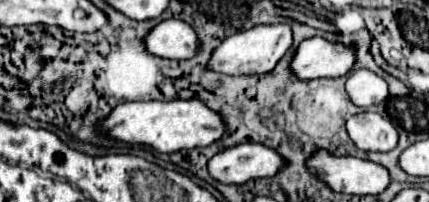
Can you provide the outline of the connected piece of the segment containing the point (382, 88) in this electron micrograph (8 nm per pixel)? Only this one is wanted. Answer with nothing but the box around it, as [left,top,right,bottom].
[347,69,389,107]

